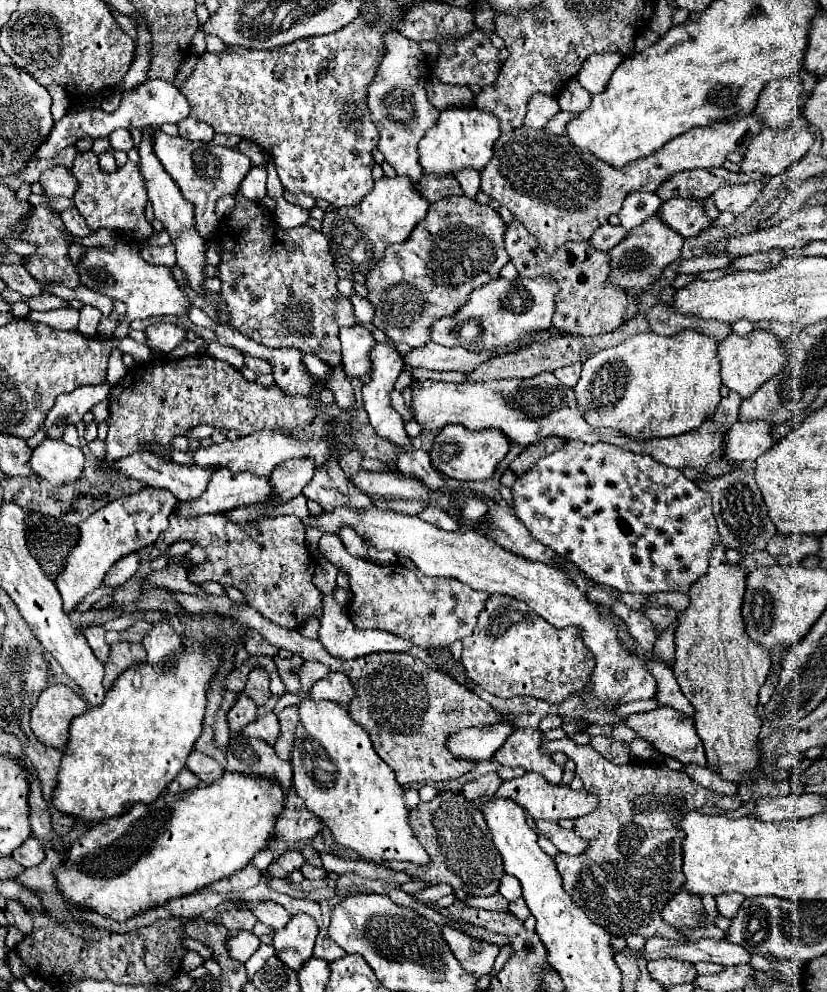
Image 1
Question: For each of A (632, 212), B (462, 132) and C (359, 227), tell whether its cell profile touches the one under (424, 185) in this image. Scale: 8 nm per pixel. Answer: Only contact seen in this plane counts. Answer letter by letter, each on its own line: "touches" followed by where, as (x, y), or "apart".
A: apart
B: touches (439, 176)
C: touches (421, 193)

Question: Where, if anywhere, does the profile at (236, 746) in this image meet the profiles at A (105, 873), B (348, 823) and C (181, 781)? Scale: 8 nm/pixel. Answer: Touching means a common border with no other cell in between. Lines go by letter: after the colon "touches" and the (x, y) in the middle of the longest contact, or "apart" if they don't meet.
A: touches (260, 775)
B: touches (291, 773)
C: apart

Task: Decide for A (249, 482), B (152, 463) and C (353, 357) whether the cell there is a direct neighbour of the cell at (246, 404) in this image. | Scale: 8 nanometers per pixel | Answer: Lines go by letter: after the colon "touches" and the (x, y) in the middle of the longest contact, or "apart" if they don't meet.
A: apart
B: touches (122, 456)
C: apart

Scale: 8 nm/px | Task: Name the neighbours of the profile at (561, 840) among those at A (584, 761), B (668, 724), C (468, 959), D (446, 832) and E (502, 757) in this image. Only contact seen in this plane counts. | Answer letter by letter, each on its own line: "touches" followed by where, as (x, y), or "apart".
A: touches (580, 837)
B: apart
C: apart
D: apart
E: apart

